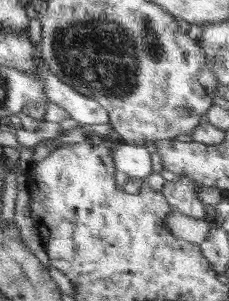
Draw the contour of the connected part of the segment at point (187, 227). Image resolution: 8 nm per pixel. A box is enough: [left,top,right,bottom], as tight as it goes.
[163,211,212,244]

